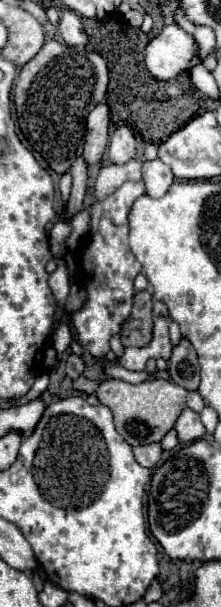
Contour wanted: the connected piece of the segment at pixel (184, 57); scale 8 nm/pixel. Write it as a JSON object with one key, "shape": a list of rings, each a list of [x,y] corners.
{"shape":[[[164,26],[162,32],[148,42],[144,54],[148,70],[158,80],[170,80],[200,62],[196,42],[180,26]]]}

